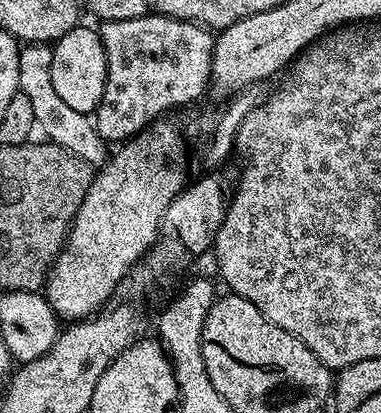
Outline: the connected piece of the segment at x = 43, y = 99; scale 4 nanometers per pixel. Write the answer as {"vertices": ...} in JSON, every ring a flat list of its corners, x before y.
{"vertices":[[27,44,20,52,20,85,19,92,32,101,32,111,36,116,35,126,45,134,49,142,60,145,78,157,88,161,91,167,97,169,106,163,110,156,107,140,102,139,94,127,93,120,76,109,69,108,52,86,52,53,47,44]]}

